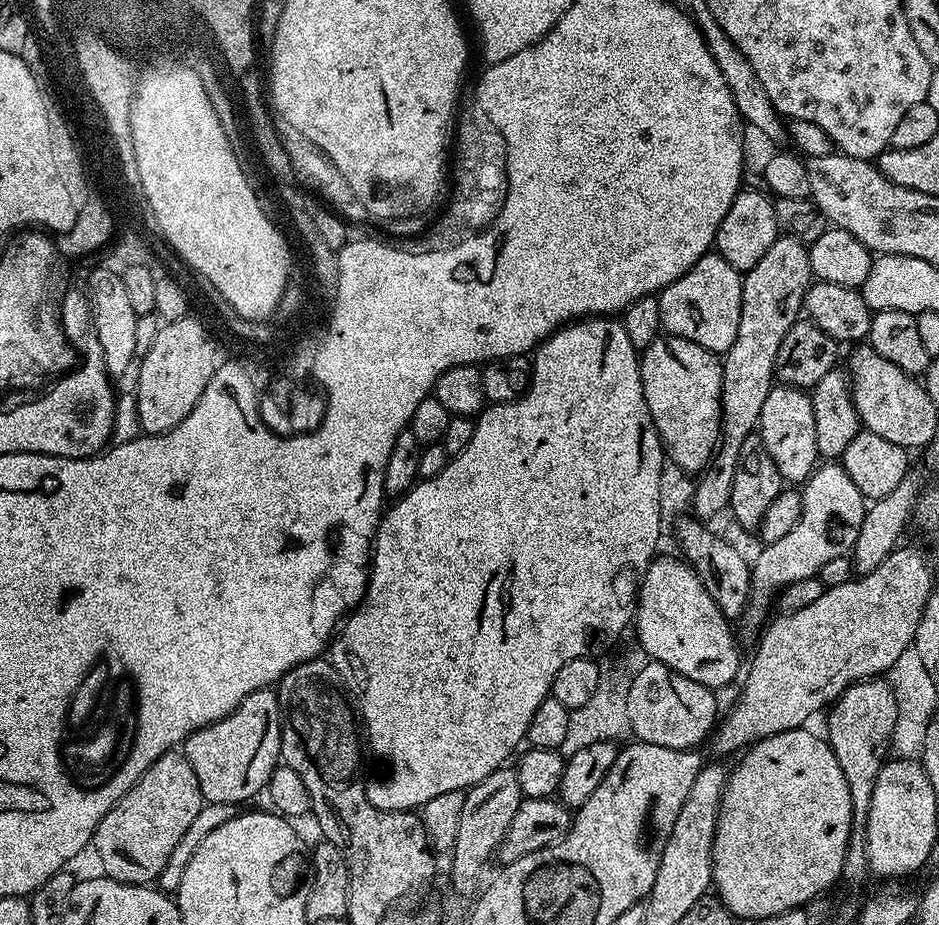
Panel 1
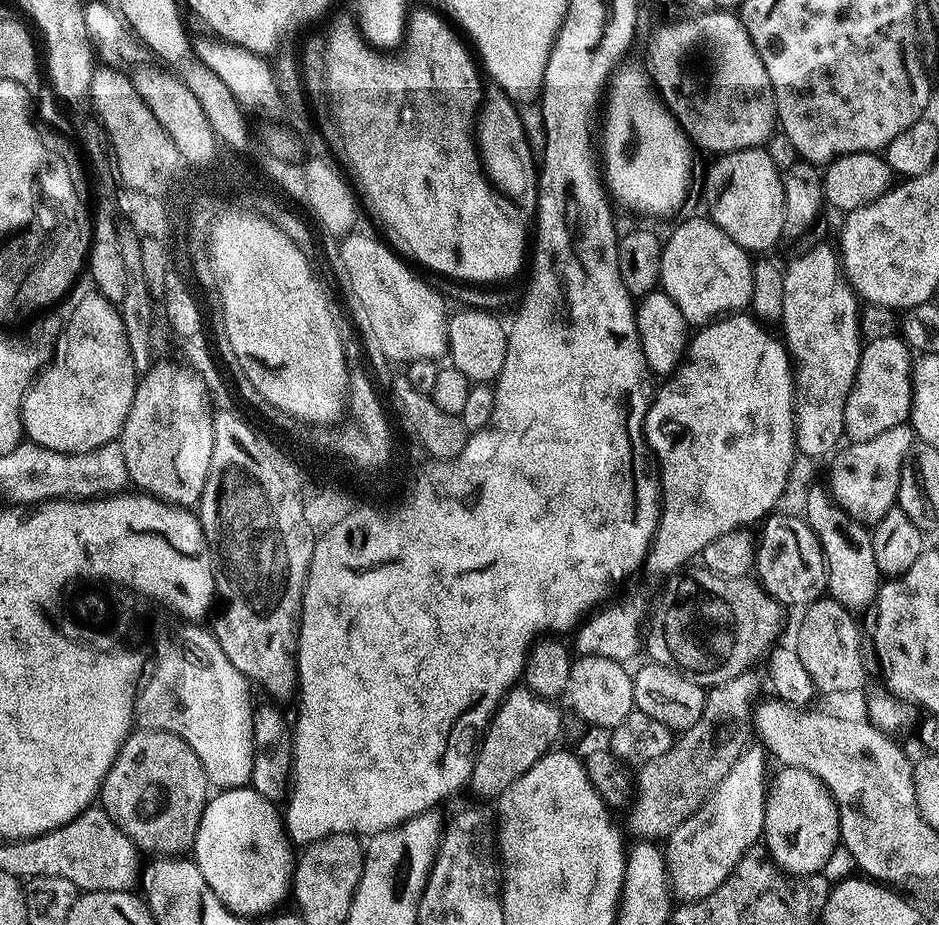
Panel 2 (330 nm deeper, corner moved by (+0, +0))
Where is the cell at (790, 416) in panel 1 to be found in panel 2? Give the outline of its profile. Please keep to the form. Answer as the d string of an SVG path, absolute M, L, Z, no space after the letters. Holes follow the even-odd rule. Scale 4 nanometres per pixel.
M816 244L789 262L784 273L784 332L794 361L796 446L805 457L824 456L845 435L846 398L858 374L861 301L849 283L837 249Z

